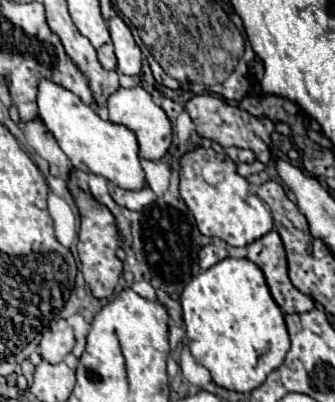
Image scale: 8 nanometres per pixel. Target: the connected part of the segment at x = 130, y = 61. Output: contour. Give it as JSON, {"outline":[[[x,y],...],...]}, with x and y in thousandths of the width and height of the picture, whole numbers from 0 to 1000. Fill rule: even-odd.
{"outline":[[[337,40],[325,50],[325,80],[331,80],[331,100],[343,109],[343,134],[355,149],[349,174],[379,189],[409,189],[421,179],[427,134],[397,95],[385,65],[367,55],[361,40]]]}

